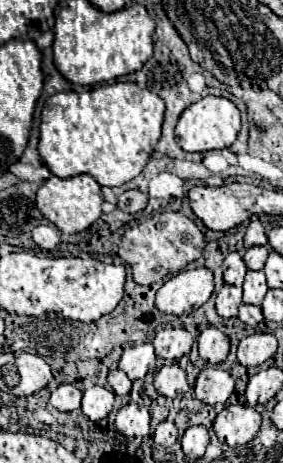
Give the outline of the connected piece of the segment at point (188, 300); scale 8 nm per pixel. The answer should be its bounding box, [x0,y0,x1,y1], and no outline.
[155,268,213,314]

